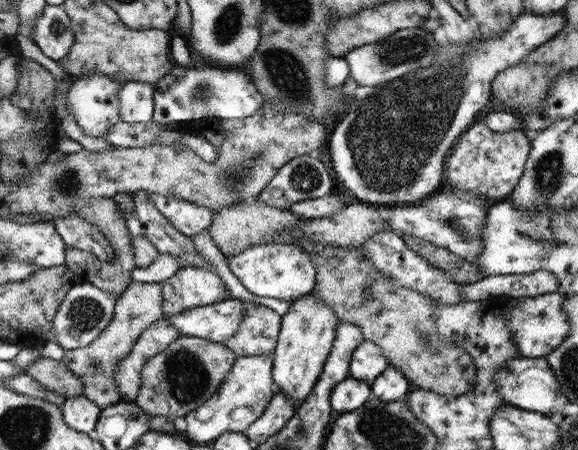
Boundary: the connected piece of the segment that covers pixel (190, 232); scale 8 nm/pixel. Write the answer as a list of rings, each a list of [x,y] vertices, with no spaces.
[[[147,192],[147,195],[170,224],[186,236],[196,236],[211,225],[214,212],[209,208],[154,192]]]

